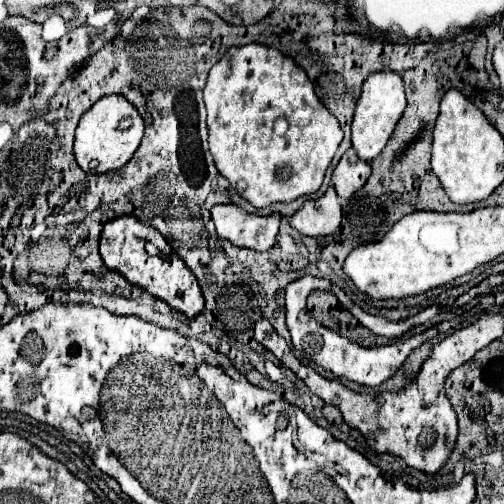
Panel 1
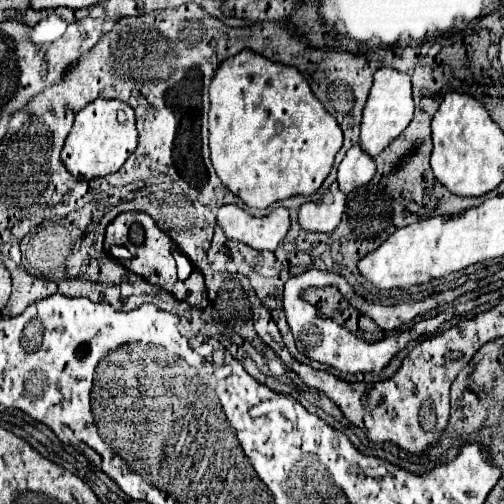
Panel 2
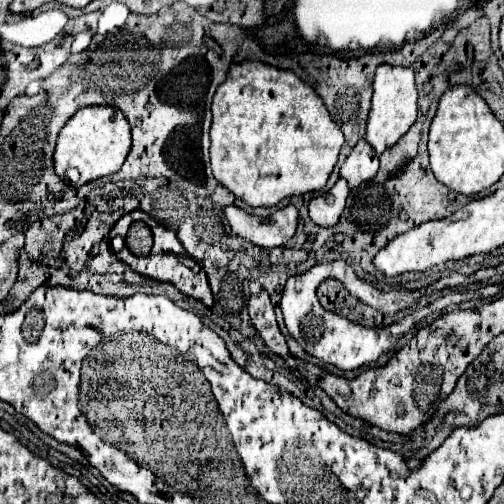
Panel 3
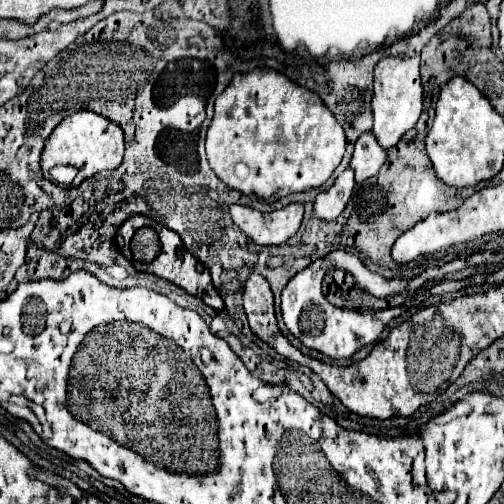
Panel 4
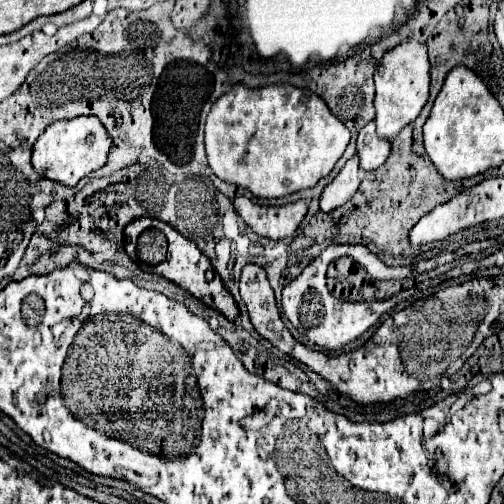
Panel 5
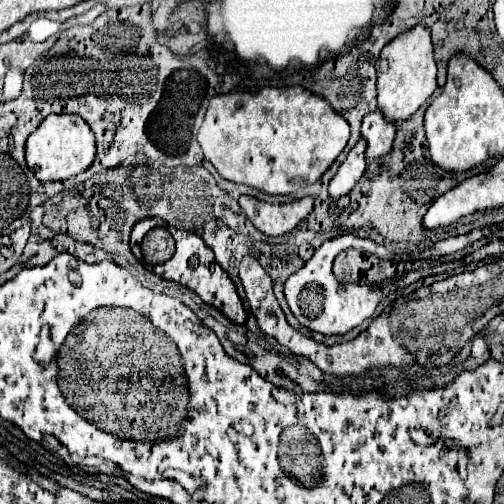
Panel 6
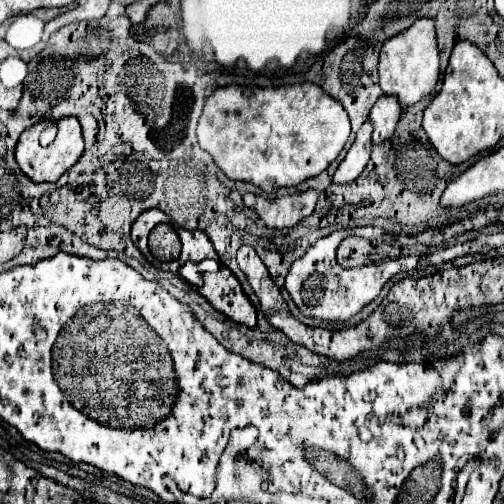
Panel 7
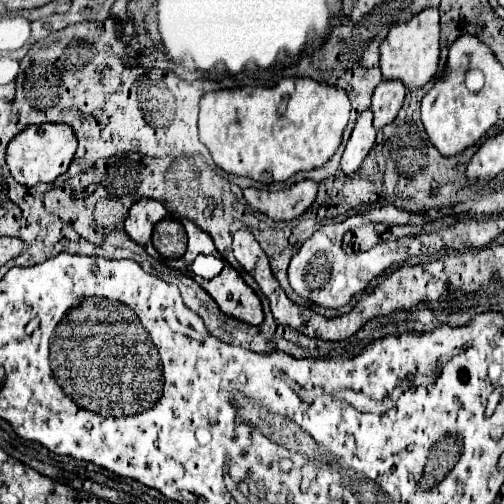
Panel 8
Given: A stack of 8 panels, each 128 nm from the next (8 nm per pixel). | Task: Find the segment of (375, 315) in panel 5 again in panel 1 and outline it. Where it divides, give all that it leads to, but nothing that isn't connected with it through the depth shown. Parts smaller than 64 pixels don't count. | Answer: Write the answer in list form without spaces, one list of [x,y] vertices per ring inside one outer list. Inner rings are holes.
[[[302,276],[298,280],[292,280],[286,286],[286,322],[288,322],[288,330],[292,334],[292,344],[294,350],[300,354],[300,358],[312,360],[318,366],[322,366],[324,370],[332,372],[338,378],[344,380],[352,380],[364,386],[380,386],[384,380],[388,380],[406,360],[406,356],[418,348],[424,340],[432,340],[436,336],[434,330],[426,330],[422,334],[416,334],[412,338],[406,340],[396,340],[392,344],[386,346],[378,346],[378,348],[364,348],[356,342],[350,342],[348,338],[322,328],[320,322],[312,322],[312,316],[308,316],[308,308],[306,308],[306,296],[314,290],[314,288],[332,288],[330,280],[324,278],[316,278],[316,276]]]

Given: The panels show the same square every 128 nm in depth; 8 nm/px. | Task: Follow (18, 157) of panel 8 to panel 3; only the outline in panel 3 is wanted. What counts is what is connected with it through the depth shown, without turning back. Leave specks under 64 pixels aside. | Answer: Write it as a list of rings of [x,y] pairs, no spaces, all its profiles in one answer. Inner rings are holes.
[[[108,106],[80,108],[58,134],[54,148],[54,172],[64,178],[68,168],[78,168],[80,180],[74,186],[82,186],[90,180],[118,172],[130,152],[130,144],[130,124],[120,110]]]

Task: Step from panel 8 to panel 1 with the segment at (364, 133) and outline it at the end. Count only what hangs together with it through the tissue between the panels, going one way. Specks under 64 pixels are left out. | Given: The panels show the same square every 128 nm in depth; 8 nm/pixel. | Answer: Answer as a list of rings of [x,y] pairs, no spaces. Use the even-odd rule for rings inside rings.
[[[330,186],[318,200],[306,200],[304,206],[290,218],[292,228],[306,236],[328,236],[336,232],[342,220],[342,206]]]

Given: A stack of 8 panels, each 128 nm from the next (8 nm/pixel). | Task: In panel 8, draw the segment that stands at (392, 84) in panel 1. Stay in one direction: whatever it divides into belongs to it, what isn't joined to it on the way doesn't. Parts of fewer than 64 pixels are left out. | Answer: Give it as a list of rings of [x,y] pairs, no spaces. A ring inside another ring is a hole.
[[[426,8],[412,20],[390,28],[388,36],[380,44],[380,68],[384,80],[402,80],[406,88],[416,90],[434,78],[440,60],[438,44],[438,8]]]

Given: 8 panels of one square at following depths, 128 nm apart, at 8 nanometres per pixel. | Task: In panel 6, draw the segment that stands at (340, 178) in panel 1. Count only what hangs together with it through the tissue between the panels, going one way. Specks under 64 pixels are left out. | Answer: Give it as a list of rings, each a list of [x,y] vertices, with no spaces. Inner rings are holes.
[[[374,110],[364,116],[362,120],[362,138],[368,142],[366,158],[378,158],[390,152],[394,142],[396,126],[388,124],[384,116],[380,116],[380,110]]]

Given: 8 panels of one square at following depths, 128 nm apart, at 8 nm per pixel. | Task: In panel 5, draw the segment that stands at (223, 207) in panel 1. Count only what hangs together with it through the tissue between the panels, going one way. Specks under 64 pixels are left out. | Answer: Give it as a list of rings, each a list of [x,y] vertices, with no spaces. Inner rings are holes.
[[[236,196],[234,206],[256,234],[270,240],[280,240],[294,234],[294,230],[308,212],[306,200],[298,200],[284,206],[260,206],[246,196]]]

